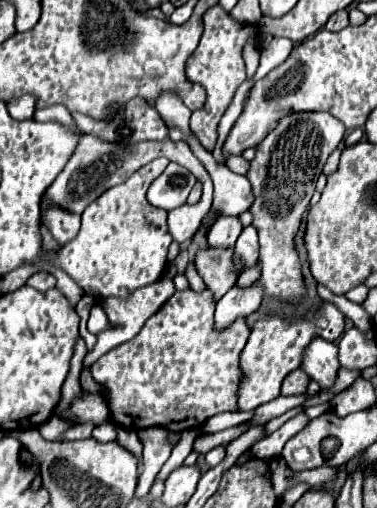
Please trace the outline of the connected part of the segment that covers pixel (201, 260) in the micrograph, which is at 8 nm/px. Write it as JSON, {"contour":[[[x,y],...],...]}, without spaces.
{"contour":[[[207,248],[197,254],[197,272],[203,278],[207,290],[213,292],[213,300],[217,302],[233,288],[239,272],[231,272],[231,248],[215,250]]]}

